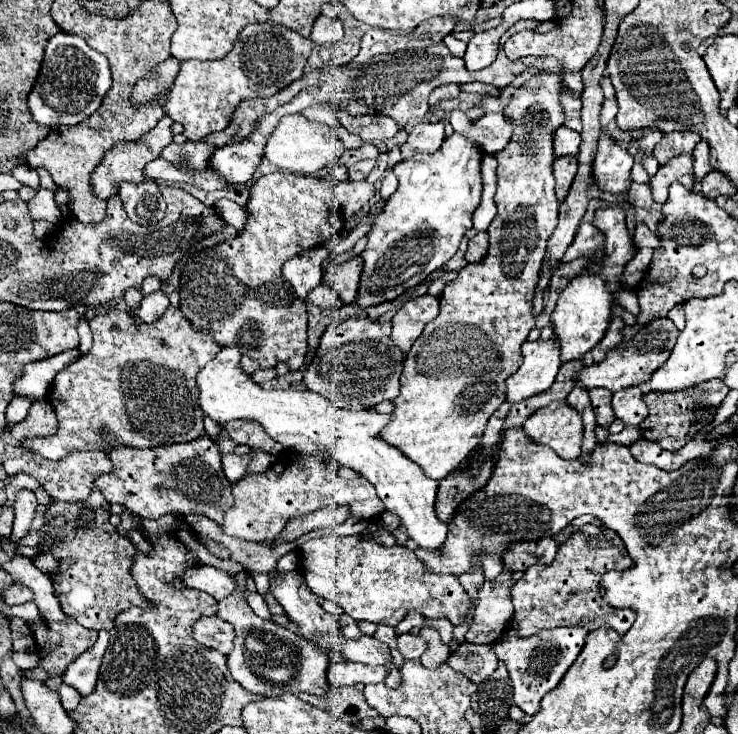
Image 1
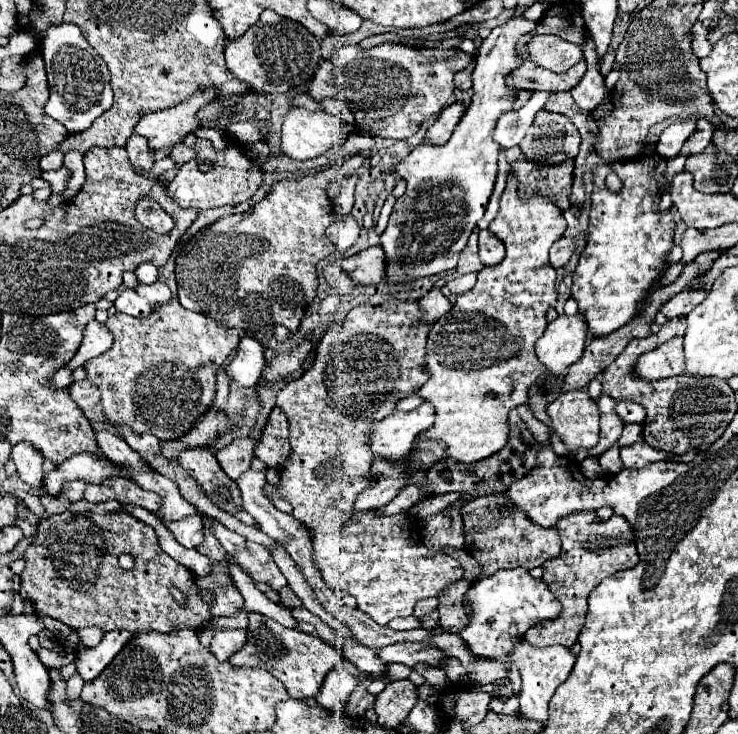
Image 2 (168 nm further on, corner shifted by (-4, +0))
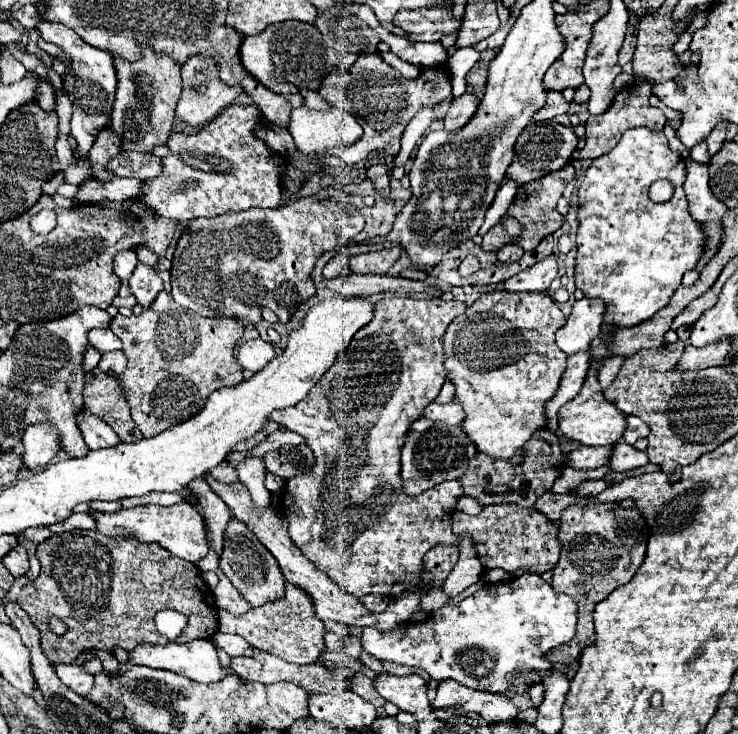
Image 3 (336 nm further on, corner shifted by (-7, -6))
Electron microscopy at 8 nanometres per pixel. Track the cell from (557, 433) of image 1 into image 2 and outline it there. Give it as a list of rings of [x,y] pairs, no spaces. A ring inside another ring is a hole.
[[[586,390],[564,392],[554,402],[550,402],[546,410],[552,418],[556,434],[570,452],[598,444],[600,410]]]

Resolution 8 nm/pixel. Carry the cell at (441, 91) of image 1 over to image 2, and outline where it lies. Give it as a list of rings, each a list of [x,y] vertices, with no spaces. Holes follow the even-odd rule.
[[[470,64],[468,68],[464,68],[462,72],[458,72],[458,74],[454,76],[454,82],[456,82],[456,86],[458,86],[460,90],[468,90],[468,88],[472,86],[472,80],[470,80],[472,68],[474,68],[474,64]]]

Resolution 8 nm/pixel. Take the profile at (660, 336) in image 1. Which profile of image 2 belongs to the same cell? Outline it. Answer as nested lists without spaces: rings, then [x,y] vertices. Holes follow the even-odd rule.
[[[672,338],[666,344],[654,348],[648,354],[642,354],[636,362],[634,372],[644,380],[660,380],[678,376],[684,372],[684,342],[682,338]]]

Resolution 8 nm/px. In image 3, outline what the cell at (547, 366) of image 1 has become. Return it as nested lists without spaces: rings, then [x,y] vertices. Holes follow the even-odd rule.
[[[589,298],[573,304],[567,324],[557,330],[557,346],[567,356],[587,352],[591,348],[591,340],[595,340],[601,330],[603,308],[605,306],[601,306],[601,302],[589,302]]]

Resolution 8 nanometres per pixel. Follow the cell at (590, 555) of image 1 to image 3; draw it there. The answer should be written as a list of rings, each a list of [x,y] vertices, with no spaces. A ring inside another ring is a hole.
[[[589,498],[587,506],[571,506],[561,514],[559,520],[559,542],[561,558],[553,568],[553,590],[571,596],[577,606],[577,634],[567,644],[561,644],[545,658],[553,664],[571,664],[585,646],[593,644],[593,606],[613,592],[617,586],[627,584],[645,558],[647,548],[647,526],[635,508],[617,508],[615,502],[597,502]]]

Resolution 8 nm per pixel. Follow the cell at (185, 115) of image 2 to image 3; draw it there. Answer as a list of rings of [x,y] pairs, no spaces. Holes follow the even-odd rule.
[[[191,58],[189,62],[185,62],[185,66],[181,68],[181,78],[183,78],[183,92],[177,102],[175,114],[191,130],[199,130],[207,122],[217,118],[243,92],[241,86],[225,86],[223,82],[219,82],[217,66],[213,66],[213,62],[209,62],[209,58]]]

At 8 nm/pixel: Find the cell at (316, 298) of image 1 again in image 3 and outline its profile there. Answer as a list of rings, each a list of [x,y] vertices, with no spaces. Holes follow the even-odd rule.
[[[345,250],[337,252],[329,262],[327,266],[323,268],[323,276],[327,280],[333,280],[337,276],[349,276],[351,274],[351,268],[349,268],[349,254]]]

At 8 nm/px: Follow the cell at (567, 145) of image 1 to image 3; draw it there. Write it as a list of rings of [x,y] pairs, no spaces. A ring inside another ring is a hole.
[[[535,122],[535,124],[529,124],[523,132],[521,132],[521,138],[517,140],[517,150],[515,150],[515,158],[509,166],[509,174],[517,184],[527,184],[531,180],[537,180],[549,172],[555,172],[555,170],[561,170],[563,166],[569,164],[571,160],[571,154],[577,150],[577,144],[579,144],[579,138],[577,134],[573,132],[571,126],[565,126],[565,124],[557,124],[557,122]]]

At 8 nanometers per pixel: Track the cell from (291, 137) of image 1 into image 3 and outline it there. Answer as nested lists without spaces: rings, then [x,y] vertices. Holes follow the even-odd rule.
[[[299,106],[291,112],[289,132],[291,132],[295,146],[301,154],[323,154],[323,152],[327,152],[335,146],[345,148],[345,146],[357,142],[363,134],[359,122],[355,120],[355,116],[351,112],[345,112],[345,110],[339,110],[339,108],[317,112],[317,110],[309,110],[307,106]]]

